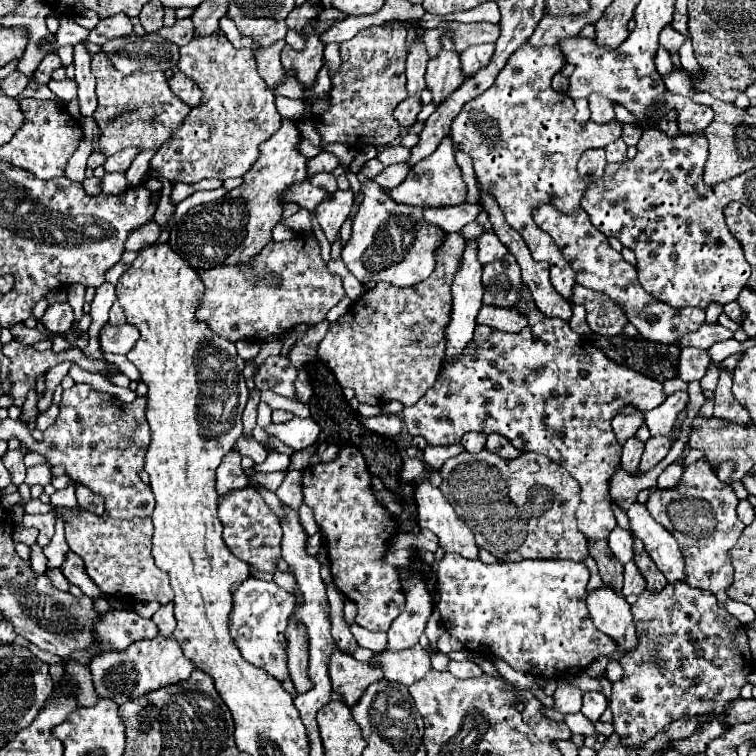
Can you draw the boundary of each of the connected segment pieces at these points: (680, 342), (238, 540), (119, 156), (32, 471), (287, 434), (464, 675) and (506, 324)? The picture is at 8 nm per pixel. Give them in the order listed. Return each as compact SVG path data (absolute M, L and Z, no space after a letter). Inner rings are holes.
M719 323L715 325L703 325L699 331L695 333L689 333L689 335L683 335L681 339L677 339L677 347L697 347L697 349L709 349L715 341L723 341L723 339L731 339L733 337L733 331L721 327Z
M243 487L241 491L229 491L229 495L219 497L217 505L223 523L223 541L229 551L257 571L275 573L277 561L281 559L281 525L261 495L253 487Z
M135 147L123 149L123 151L119 151L119 153L111 155L111 157L107 157L107 161L105 161L103 167L105 167L107 173L125 173L137 153L139 153L139 149L135 149Z
M35 465L35 467L29 467L27 469L27 479L25 479L25 483L29 485L29 487L33 487L33 485L41 485L41 487L45 487L45 485L49 485L51 483L51 469L47 467L47 465Z
M293 417L287 423L271 423L265 430L293 449L311 447L319 437L319 425L309 417Z
M451 661L451 663L449 663L449 673L453 673L453 675L459 677L459 679L471 679L471 677L483 675L481 667L479 667L477 663L473 663L473 661L461 661L461 663Z
M491 305L481 307L477 315L477 323L489 325L501 331L511 331L511 333L517 333L529 325L525 315L519 315L517 309L503 309L503 307L491 307Z

